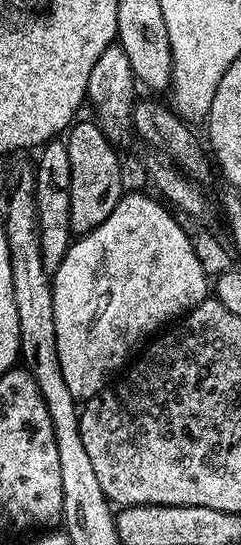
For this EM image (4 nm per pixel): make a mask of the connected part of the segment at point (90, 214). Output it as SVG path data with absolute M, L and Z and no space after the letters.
M74 120L64 138L67 155L71 155L71 229L74 234L90 233L121 202L126 192L121 161L117 158L114 142L106 137L96 120Z

